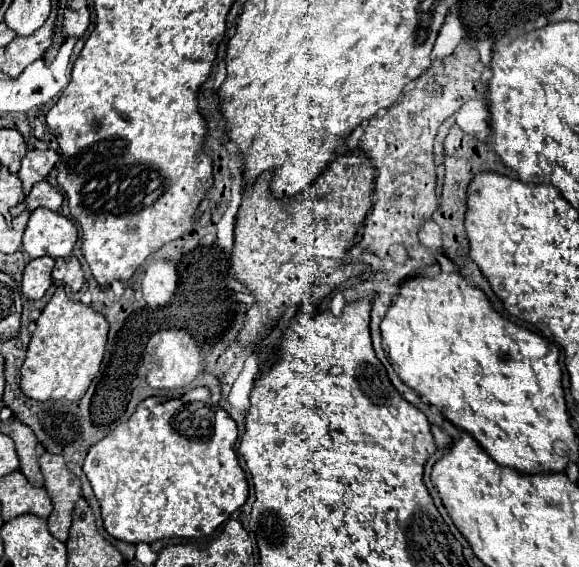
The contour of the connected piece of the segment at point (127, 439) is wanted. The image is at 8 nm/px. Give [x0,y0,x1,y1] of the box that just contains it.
[82,388,248,544]

